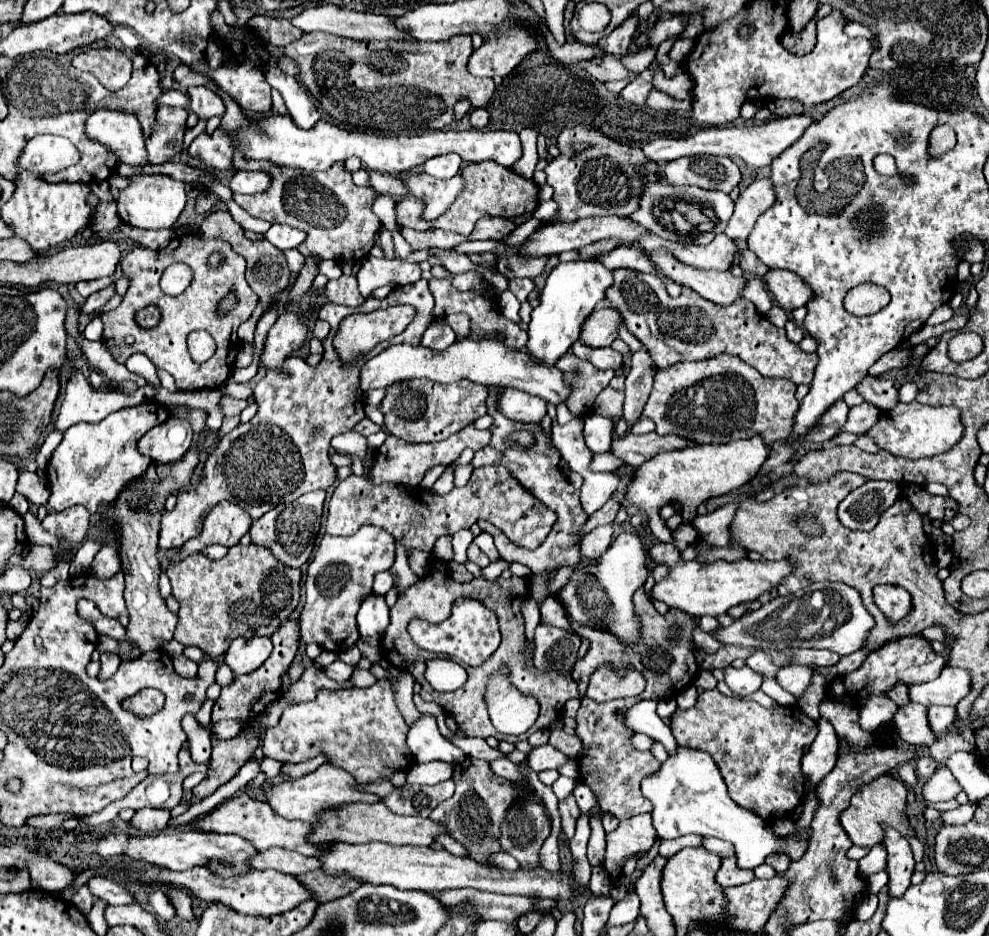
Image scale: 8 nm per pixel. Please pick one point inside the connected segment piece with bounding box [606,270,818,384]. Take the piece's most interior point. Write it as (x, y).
(673, 330)

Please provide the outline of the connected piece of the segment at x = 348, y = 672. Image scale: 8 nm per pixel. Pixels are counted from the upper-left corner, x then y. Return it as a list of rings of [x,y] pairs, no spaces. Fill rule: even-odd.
[[[336,660],[336,662],[332,662],[330,666],[326,666],[324,672],[326,672],[328,678],[332,678],[332,680],[336,680],[336,682],[346,682],[346,680],[352,676],[352,666],[344,664],[342,660]]]

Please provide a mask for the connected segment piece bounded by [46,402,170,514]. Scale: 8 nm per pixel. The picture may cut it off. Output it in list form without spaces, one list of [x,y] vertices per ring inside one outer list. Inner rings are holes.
[[[158,402],[140,404],[136,408],[122,408],[108,414],[102,422],[88,424],[80,422],[70,426],[64,432],[62,442],[52,452],[52,458],[46,466],[50,498],[48,506],[52,510],[66,510],[70,506],[84,506],[90,514],[98,510],[102,502],[112,502],[116,496],[136,478],[140,478],[152,460],[138,452],[138,440],[156,424],[162,424],[170,418],[168,408],[162,408]]]

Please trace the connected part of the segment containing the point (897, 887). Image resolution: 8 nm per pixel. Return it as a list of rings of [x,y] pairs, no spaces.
[[[892,828],[886,830],[886,850],[888,850],[888,874],[890,874],[890,896],[902,896],[902,892],[910,886],[910,876],[914,872],[914,858],[908,840],[902,840],[898,832]]]

